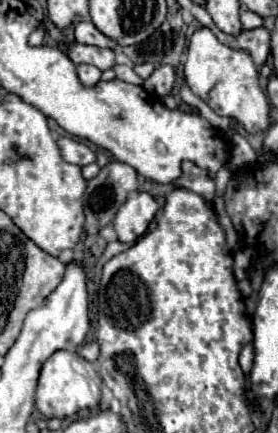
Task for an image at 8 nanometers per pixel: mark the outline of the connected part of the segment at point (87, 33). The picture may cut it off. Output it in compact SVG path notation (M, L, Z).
M79 21L75 25L75 41L83 43L83 45L95 45L95 47L109 47L113 49L117 43L111 41L109 37L105 37L103 33L99 33L99 29L95 29L95 25L91 21Z

